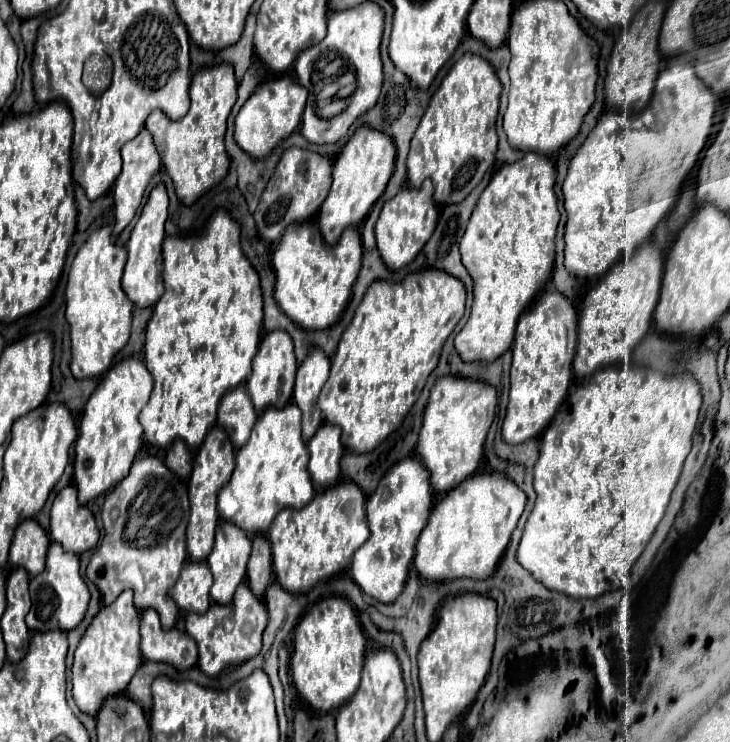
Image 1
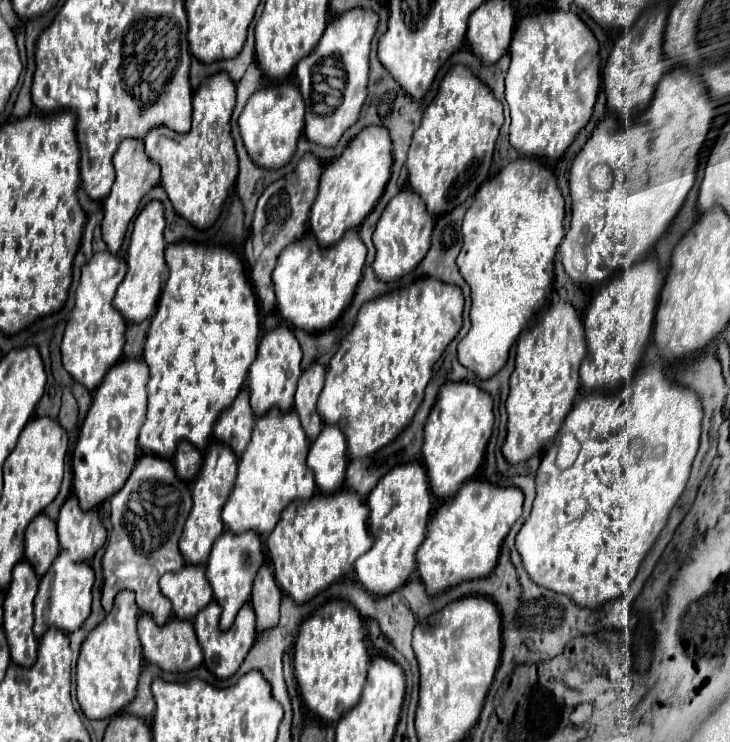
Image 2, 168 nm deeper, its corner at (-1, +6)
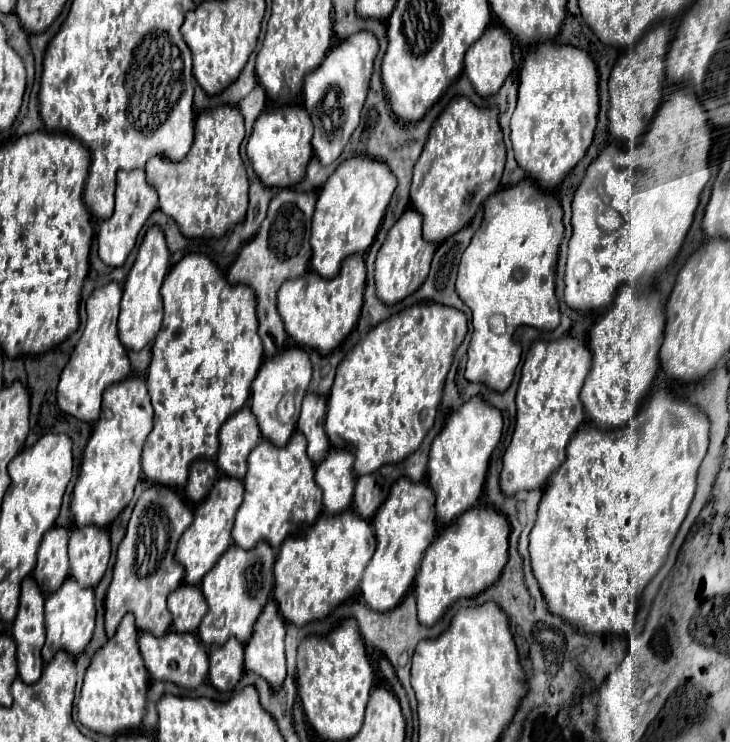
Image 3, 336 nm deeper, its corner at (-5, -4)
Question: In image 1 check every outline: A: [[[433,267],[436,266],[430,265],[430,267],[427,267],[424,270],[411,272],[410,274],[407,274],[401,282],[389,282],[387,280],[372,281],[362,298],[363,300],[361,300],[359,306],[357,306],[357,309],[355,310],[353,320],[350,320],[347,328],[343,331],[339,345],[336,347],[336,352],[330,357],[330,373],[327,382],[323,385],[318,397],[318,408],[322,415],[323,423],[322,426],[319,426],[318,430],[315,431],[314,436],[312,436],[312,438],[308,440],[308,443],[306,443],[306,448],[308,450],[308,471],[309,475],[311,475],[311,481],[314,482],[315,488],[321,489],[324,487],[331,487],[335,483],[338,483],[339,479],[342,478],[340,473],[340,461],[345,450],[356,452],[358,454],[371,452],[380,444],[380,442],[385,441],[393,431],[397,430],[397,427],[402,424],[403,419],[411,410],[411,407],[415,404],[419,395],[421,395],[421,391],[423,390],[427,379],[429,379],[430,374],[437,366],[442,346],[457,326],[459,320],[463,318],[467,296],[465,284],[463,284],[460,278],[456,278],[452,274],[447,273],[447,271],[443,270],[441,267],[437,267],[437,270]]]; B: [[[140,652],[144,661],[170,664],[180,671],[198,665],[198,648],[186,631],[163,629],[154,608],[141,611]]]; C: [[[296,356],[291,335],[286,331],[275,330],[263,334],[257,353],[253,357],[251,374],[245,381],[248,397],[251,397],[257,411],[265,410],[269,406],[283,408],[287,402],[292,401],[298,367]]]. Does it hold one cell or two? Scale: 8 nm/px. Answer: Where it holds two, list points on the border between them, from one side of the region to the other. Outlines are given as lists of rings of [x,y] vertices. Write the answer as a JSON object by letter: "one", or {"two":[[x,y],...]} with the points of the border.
{"A":{"two":[[323,422],[329,422],[340,430],[341,443],[345,449]]},"B":"one","C":"one"}

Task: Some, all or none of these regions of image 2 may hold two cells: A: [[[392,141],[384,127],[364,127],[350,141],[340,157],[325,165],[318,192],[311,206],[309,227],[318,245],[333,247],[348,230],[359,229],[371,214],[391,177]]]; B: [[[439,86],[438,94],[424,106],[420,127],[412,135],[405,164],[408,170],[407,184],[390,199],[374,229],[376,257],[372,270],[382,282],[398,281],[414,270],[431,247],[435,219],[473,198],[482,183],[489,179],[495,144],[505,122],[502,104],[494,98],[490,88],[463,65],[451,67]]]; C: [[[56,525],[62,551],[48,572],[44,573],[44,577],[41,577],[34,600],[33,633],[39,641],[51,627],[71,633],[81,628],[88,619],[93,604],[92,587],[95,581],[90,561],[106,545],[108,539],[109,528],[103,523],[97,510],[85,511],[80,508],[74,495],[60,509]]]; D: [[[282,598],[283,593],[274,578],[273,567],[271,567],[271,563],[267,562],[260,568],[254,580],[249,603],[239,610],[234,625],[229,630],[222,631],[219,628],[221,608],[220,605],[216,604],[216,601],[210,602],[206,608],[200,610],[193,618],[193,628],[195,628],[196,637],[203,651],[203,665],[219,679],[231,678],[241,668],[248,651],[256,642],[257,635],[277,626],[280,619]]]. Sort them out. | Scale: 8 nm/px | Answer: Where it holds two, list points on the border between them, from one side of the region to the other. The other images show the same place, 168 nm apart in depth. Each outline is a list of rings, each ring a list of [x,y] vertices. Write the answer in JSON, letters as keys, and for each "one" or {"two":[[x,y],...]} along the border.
{"A":"one","B":{"two":[[406,186],[424,201],[425,208],[435,218]]},"C":{"two":[[62,550],[73,560],[89,563]]},"D":{"two":[[249,602],[255,617],[255,632],[257,634]]}}

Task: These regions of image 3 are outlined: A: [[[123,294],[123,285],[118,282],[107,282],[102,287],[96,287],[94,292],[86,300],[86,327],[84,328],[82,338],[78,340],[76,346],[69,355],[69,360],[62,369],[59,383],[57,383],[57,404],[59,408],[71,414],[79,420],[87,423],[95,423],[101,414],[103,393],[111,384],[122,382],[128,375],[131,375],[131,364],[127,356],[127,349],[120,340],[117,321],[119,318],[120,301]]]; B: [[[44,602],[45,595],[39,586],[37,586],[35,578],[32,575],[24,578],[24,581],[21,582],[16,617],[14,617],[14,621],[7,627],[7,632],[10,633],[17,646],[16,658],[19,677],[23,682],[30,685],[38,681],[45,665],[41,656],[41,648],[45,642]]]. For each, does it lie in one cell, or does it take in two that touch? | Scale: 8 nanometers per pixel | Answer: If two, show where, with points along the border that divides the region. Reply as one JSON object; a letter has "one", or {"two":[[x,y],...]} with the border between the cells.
{"A":"one","B":"one"}

